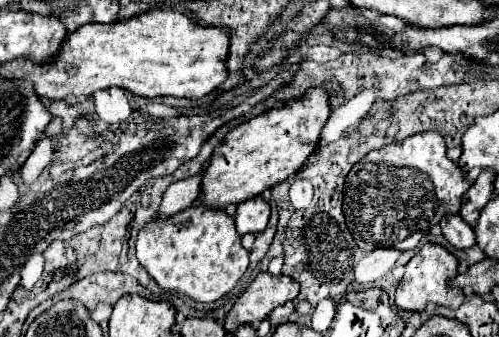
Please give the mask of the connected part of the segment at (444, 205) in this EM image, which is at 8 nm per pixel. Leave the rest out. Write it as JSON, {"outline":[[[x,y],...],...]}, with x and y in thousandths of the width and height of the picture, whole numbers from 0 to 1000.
{"outline":[[[838,395],[806,424],[774,430],[725,466],[693,525],[689,561],[689,644],[705,685],[713,727],[729,745],[758,733],[790,733],[802,745],[830,739],[866,668],[886,674],[886,697],[914,739],[942,739],[954,727],[946,668],[922,638],[926,579],[946,537],[934,513],[894,466],[894,424],[882,395]]]}

